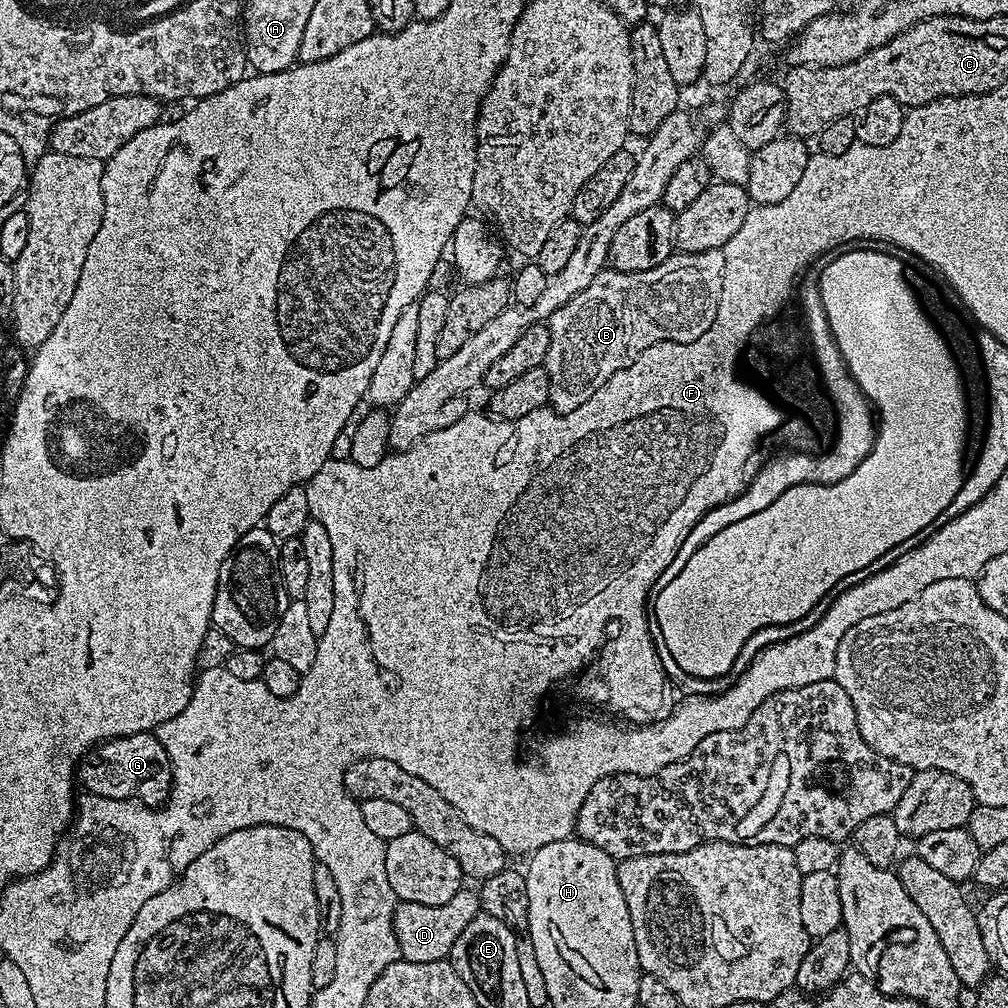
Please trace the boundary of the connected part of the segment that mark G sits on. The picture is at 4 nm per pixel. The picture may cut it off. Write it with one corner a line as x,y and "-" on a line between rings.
155,731
139,732
129,736
120,736
116,740
106,740
97,744
84,755
78,765
78,780
85,793
102,798
133,799
137,804
160,806
167,801
172,791
172,763

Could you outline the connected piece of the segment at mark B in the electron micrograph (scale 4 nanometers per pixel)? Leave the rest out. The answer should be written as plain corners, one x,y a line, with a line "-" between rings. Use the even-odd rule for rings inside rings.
715,248
714,250
702,250
701,252
677,251
670,258
666,258
666,262
654,266
654,270
642,270
641,272
605,270
600,272
598,278
594,278
594,282
590,282
590,286
586,286
586,290
582,290
580,294
574,294
574,298
570,298
570,302
566,302
566,306
554,310
554,314
546,321
548,333
550,334
550,350
546,350
546,358
542,366
550,378
548,404
552,411
566,413
578,406
582,406
582,402
589,400
606,381
614,378
614,374
618,374
621,370
627,368
632,361
637,360
650,346
654,346
658,342
682,342
685,344
686,342
694,342
702,334
706,334
706,330
713,325
714,318
718,314
718,304
722,294
722,278
725,270
726,258
723,251

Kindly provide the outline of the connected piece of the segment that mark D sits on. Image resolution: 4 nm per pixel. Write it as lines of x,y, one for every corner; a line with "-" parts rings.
468,886
461,887
460,892
454,894
450,902
442,902
442,906
418,906
414,902
397,903
392,911
392,925
398,938
401,957
410,962
438,962
449,959
454,942
458,942
458,934
462,934
462,930
466,930
466,926
470,926
470,922
474,922
474,918
481,915
481,912
480,897
473,889
471,892

